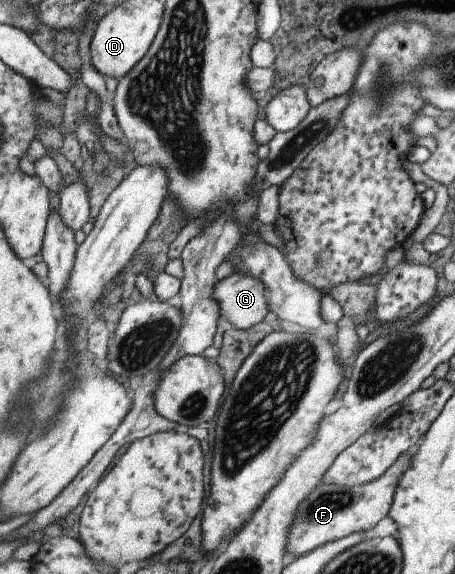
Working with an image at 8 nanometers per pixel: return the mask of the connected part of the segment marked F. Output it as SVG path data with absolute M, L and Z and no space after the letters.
M415 451L402 454L378 480L365 485L345 487L320 483L298 507L287 549L290 558L293 555L302 556L319 546L350 536L352 533L370 530L382 518L389 516L400 479L413 465L414 454Z

